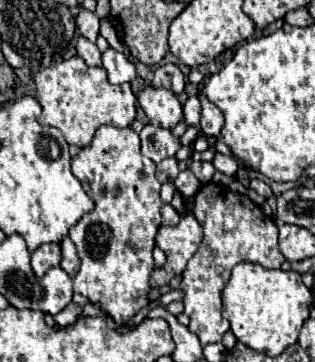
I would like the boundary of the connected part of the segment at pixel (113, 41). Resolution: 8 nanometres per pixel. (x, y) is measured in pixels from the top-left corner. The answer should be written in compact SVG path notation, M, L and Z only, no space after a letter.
M108 19L100 20L100 35L107 40L110 47L127 56L130 55L127 45L119 39L117 31L115 31L115 28Z

